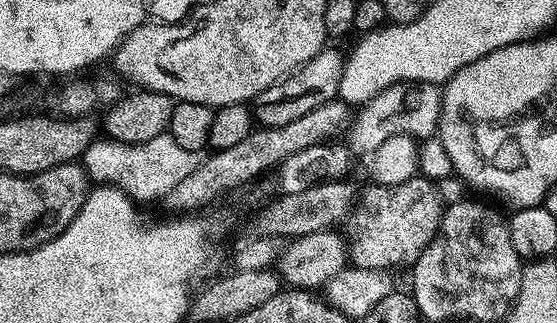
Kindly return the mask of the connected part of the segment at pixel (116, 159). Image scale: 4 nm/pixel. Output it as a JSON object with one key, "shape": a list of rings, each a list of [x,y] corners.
{"shape":[[[165,133],[136,145],[106,137],[96,138],[83,154],[81,165],[94,184],[117,187],[132,200],[141,203],[166,198],[180,181],[199,167],[202,160],[200,152],[182,149],[170,133]]]}

